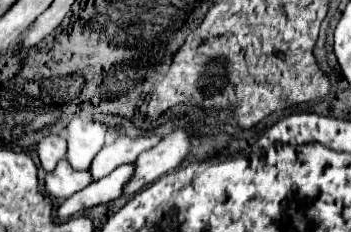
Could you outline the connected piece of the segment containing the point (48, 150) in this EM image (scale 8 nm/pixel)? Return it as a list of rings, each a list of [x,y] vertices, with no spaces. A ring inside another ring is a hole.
[[[45,136],[39,144],[37,144],[37,154],[39,154],[39,160],[41,160],[41,166],[47,170],[47,172],[51,172],[55,166],[57,166],[57,162],[61,160],[61,158],[65,158],[65,150],[67,150],[67,142],[61,138],[61,136]]]

